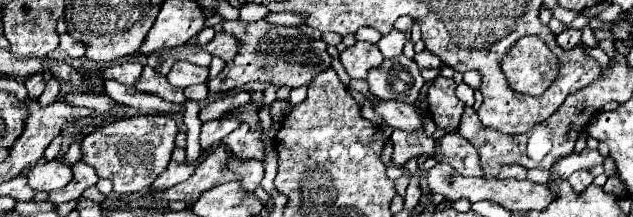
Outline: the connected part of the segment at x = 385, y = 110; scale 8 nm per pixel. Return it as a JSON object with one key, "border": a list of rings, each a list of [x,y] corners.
{"border":[[[381,98],[373,100],[373,110],[377,114],[383,116],[385,124],[389,124],[391,128],[401,128],[401,130],[417,130],[421,128],[421,118],[417,116],[417,112],[413,110],[411,104],[403,104],[403,102],[383,102]]]}

